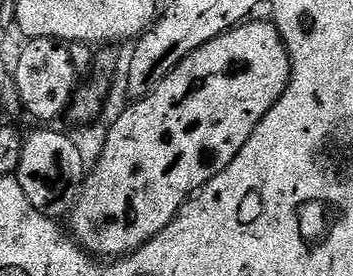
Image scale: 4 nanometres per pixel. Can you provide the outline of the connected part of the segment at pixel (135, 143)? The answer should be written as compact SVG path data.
M255 22L241 23L231 31L225 32L221 37L201 45L201 49L197 49L192 55L185 57L185 61L181 61L181 65L177 65L177 69L173 69L173 73L169 73L169 77L165 77L165 81L161 81L157 85L157 89L153 89L153 93L132 102L130 104L132 107L128 111L123 111L116 117L115 124L112 125L111 132L108 133L107 140L103 143L103 152L100 153L95 168L92 171L90 168L83 185L83 192L80 193L79 199L75 202L75 209L69 216L70 234L84 251L95 257L100 257L99 255L122 257L137 251L141 245L145 245L150 239L155 238L157 233L164 231L169 225L169 221L173 221L175 214L187 204L188 199L202 191L213 176L224 171L233 161L233 157L237 157L237 153L241 153L243 146L250 139L255 138L257 125L261 125L265 113L269 113L269 109L273 109L273 105L277 105L277 101L285 93L287 83L291 80L291 58L287 56L287 47L279 36L279 30L275 28L274 22Z

